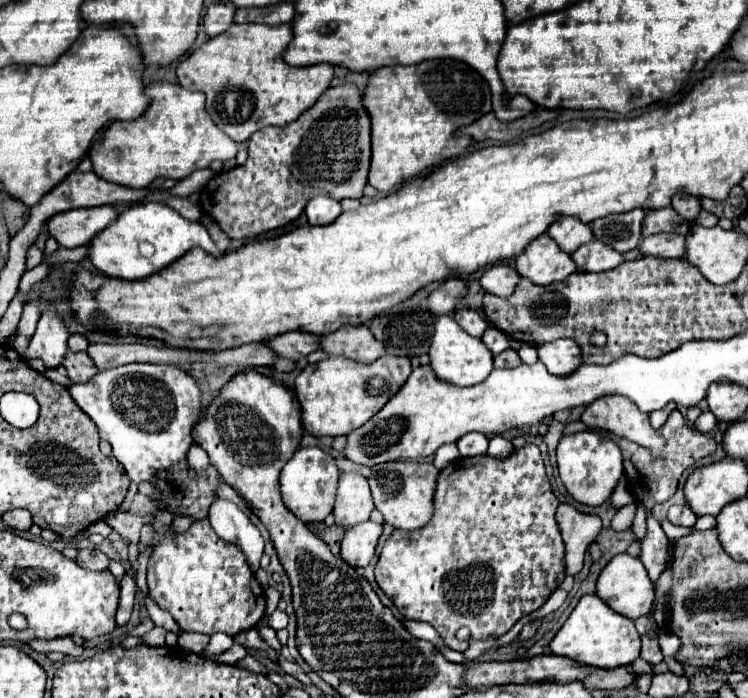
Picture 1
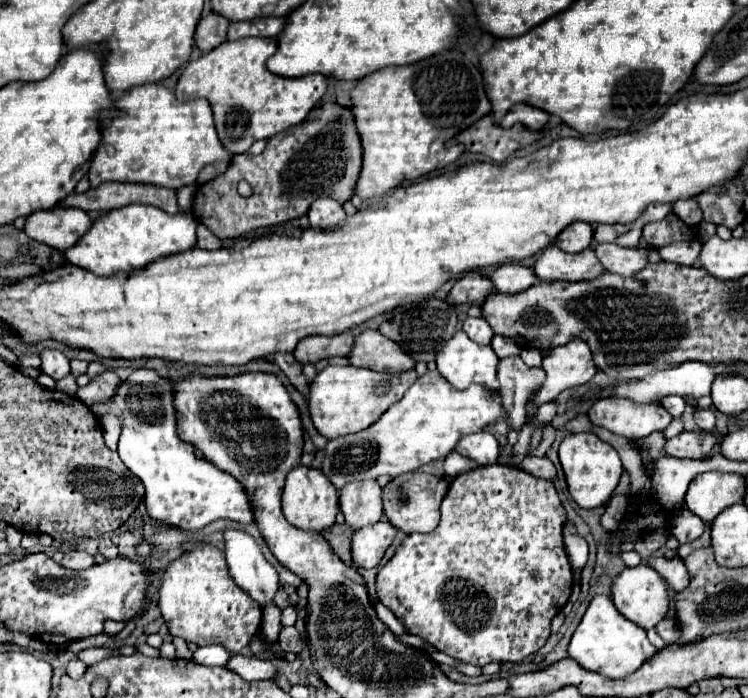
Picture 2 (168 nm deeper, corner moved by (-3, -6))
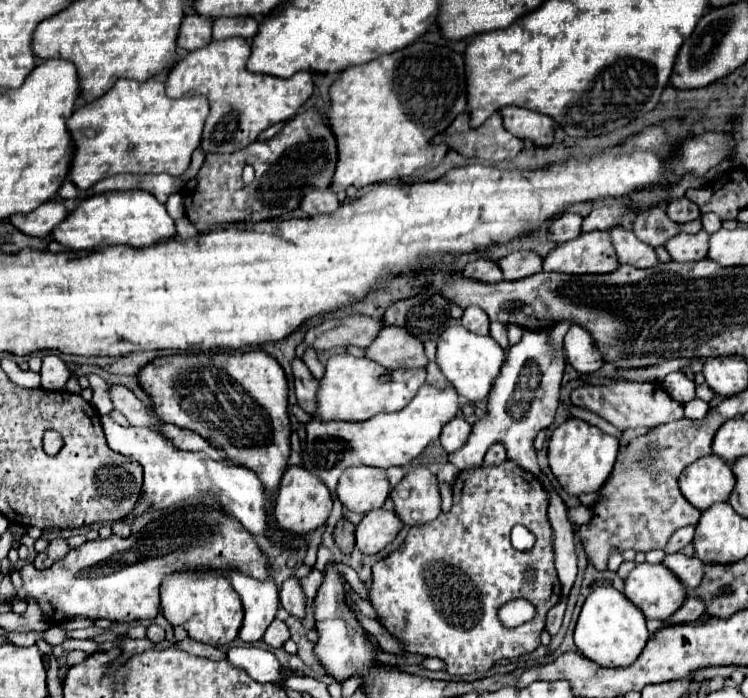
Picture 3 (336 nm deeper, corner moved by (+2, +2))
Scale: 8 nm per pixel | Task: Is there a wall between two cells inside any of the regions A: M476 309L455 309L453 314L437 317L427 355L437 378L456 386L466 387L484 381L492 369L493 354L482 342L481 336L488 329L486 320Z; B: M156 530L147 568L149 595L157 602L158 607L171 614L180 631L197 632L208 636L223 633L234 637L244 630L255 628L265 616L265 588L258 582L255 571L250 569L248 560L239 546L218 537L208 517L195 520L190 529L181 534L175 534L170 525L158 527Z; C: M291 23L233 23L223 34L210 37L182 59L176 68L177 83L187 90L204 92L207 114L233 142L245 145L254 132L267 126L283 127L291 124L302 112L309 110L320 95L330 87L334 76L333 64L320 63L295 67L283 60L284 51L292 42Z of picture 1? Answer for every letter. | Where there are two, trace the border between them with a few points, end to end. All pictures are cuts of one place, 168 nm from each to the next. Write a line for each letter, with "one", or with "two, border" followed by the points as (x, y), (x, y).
A: two, border (452, 314), (453, 319), (465, 331), (480, 338)
B: one
C: one

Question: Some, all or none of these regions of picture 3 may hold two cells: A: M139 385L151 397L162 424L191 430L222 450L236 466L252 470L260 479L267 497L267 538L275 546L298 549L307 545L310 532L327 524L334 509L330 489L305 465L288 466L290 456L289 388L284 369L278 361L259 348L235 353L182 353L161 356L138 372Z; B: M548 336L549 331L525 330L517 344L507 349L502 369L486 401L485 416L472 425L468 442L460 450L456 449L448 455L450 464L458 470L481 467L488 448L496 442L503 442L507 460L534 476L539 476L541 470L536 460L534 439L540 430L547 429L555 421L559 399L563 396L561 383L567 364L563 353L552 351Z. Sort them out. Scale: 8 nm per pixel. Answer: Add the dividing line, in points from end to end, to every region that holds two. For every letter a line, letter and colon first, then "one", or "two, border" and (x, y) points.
A: two, border (289, 466), (279, 480), (272, 508), (272, 516), (287, 531), (301, 532), (307, 536)
B: one

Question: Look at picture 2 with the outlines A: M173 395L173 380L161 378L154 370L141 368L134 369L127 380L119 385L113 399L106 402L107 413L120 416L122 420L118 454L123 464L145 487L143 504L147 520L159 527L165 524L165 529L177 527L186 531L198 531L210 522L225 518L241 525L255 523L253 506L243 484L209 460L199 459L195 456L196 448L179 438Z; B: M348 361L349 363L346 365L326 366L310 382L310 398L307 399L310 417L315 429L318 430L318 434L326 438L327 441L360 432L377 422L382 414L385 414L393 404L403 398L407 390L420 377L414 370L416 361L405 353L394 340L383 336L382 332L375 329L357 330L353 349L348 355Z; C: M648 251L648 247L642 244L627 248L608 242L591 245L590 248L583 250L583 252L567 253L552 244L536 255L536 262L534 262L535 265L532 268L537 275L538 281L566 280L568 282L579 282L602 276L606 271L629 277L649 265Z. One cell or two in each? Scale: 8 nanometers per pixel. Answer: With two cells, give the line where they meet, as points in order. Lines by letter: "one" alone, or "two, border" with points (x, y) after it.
A: one
B: two, border (349, 363), (390, 374), (413, 370)
C: two, border (594, 245), (596, 258), (606, 270)

